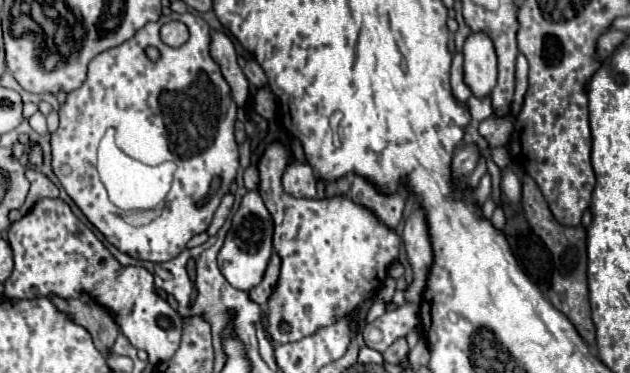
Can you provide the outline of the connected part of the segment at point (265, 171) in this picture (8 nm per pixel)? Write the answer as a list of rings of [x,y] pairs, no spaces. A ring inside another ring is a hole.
[[[273,142],[265,148],[261,160],[259,160],[259,176],[261,176],[261,182],[259,182],[259,194],[267,206],[267,210],[271,212],[273,216],[273,222],[275,222],[275,234],[273,234],[273,246],[275,246],[275,252],[281,256],[281,276],[279,276],[279,284],[275,288],[275,294],[271,296],[269,300],[269,306],[267,306],[267,312],[271,314],[271,338],[275,338],[275,342],[293,342],[293,340],[299,340],[299,338],[305,338],[307,334],[313,334],[319,326],[327,326],[327,322],[335,322],[335,318],[339,318],[339,314],[349,314],[353,312],[361,302],[365,302],[365,298],[371,298],[371,294],[375,294],[375,290],[379,290],[381,286],[381,276],[383,274],[383,280],[387,278],[387,268],[389,264],[399,256],[399,248],[401,248],[401,236],[397,234],[395,228],[389,228],[385,226],[369,208],[361,206],[361,204],[355,204],[351,198],[347,196],[333,196],[333,198],[295,198],[291,194],[287,194],[283,190],[283,182],[281,182],[281,176],[285,174],[285,168],[287,164],[291,162],[291,152],[279,144],[279,142]],[[281,322],[285,322],[289,326],[289,330],[281,330]]]

